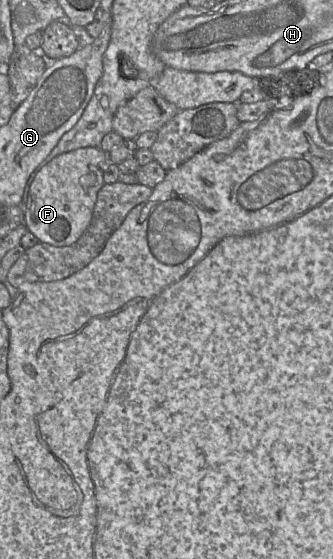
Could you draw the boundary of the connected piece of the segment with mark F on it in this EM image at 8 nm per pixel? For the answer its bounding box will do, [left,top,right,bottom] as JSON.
[24,147,110,246]

